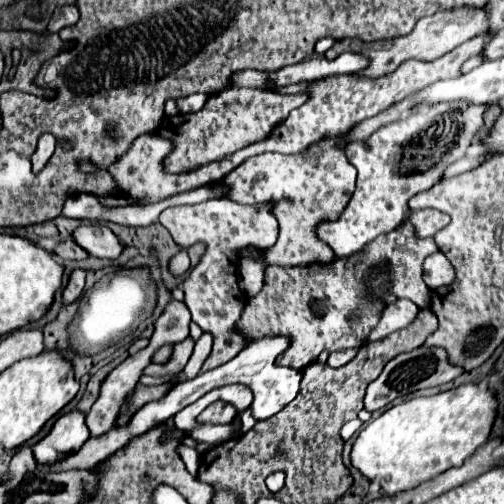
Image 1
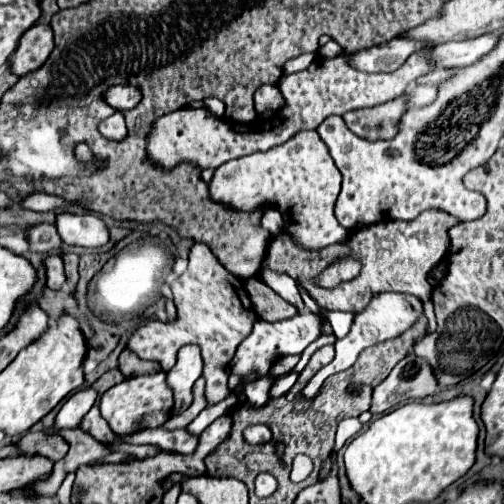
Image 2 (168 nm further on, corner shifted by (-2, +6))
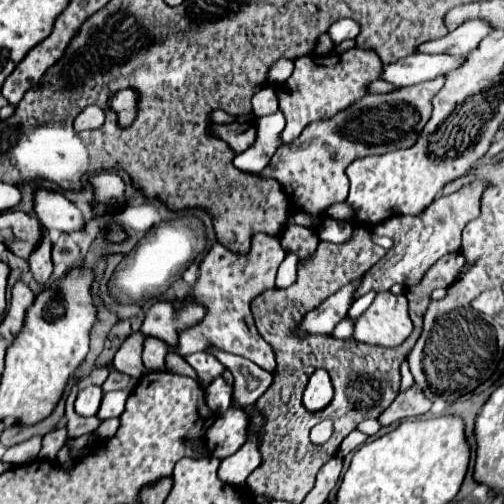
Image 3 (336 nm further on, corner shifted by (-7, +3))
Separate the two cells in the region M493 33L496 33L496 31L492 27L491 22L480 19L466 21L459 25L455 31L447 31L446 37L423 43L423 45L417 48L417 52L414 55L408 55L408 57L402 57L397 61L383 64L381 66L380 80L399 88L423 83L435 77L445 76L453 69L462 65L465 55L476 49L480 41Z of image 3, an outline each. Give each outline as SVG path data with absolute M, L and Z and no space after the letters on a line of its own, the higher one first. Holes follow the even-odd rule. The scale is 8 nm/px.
M472 19L459 25L455 31L447 31L446 37L428 41L417 48L417 52L426 54L446 53L453 56L465 56L476 49L480 41L496 33L491 22Z
M416 52L397 61L381 66L380 80L394 87L406 87L423 83L435 77L445 76L462 65L465 56L453 56L446 53L426 54Z

